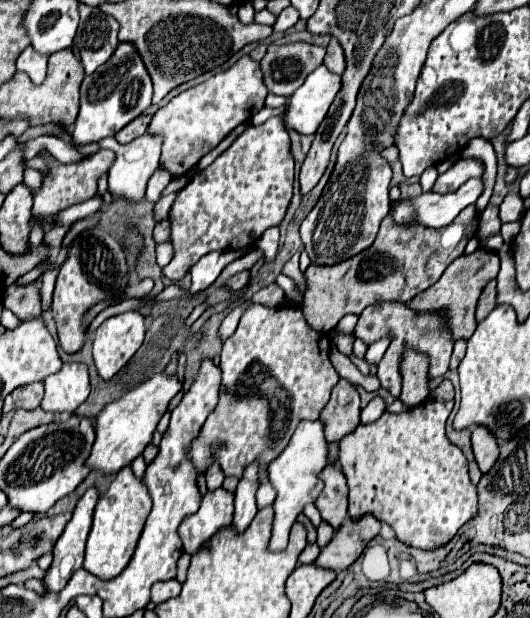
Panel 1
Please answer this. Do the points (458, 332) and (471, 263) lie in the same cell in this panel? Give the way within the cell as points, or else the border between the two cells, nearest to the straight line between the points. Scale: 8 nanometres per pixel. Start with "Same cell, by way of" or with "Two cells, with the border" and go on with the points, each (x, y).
Same cell, by way of (459, 324)

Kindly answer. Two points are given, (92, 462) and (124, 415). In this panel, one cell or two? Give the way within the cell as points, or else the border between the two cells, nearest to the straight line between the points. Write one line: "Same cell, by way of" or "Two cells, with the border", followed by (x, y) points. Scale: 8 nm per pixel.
Same cell, by way of (122, 420)

